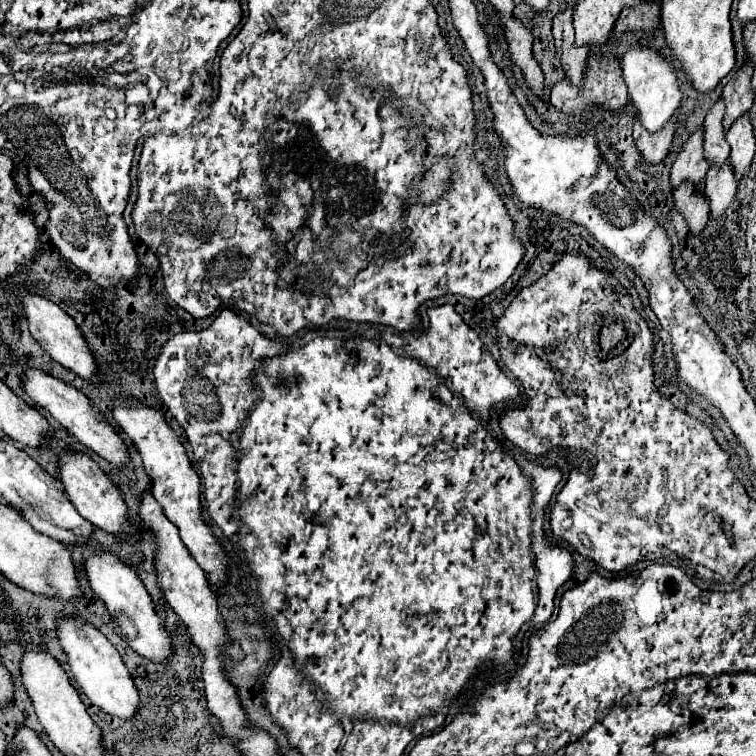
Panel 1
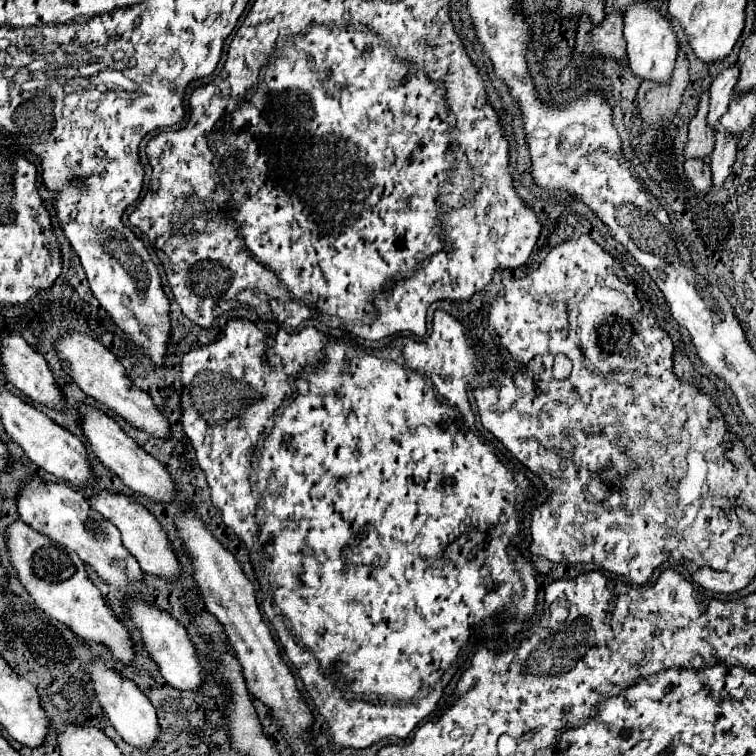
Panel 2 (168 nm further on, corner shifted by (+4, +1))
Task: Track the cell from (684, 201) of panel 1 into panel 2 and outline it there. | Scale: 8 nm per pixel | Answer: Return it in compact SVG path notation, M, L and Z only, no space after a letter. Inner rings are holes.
M686 159L684 163L686 177L690 179L696 191L708 191L712 185L712 173L706 159Z

